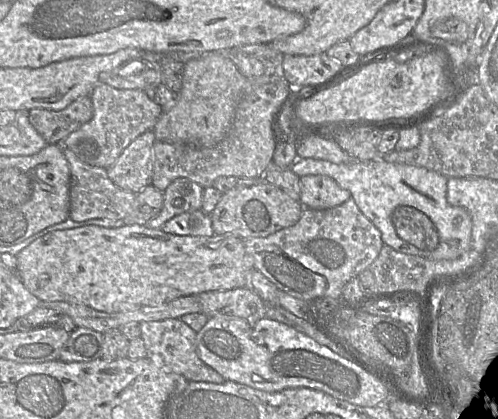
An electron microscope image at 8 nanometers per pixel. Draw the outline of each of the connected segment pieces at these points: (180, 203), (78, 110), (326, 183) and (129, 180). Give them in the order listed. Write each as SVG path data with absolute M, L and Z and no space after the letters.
M187 178L175 179L163 191L163 207L146 227L160 229L167 221L185 212L202 209L204 188Z
M90 95L74 100L62 110L34 108L28 111L33 128L47 144L61 144L63 140L93 117Z
M307 175L299 178L300 200L304 209L326 210L341 205L351 198L335 180L325 175Z
M153 130L134 139L107 168L110 180L123 190L135 194L152 183L152 146L156 141Z

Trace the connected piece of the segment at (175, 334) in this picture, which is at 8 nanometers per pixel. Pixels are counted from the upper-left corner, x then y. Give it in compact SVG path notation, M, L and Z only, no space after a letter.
M165 319L161 321L140 322L140 338L142 338L146 358L158 368L184 376L189 382L210 382L220 384L226 381L217 371L206 365L196 352L196 336L192 328L181 319Z

